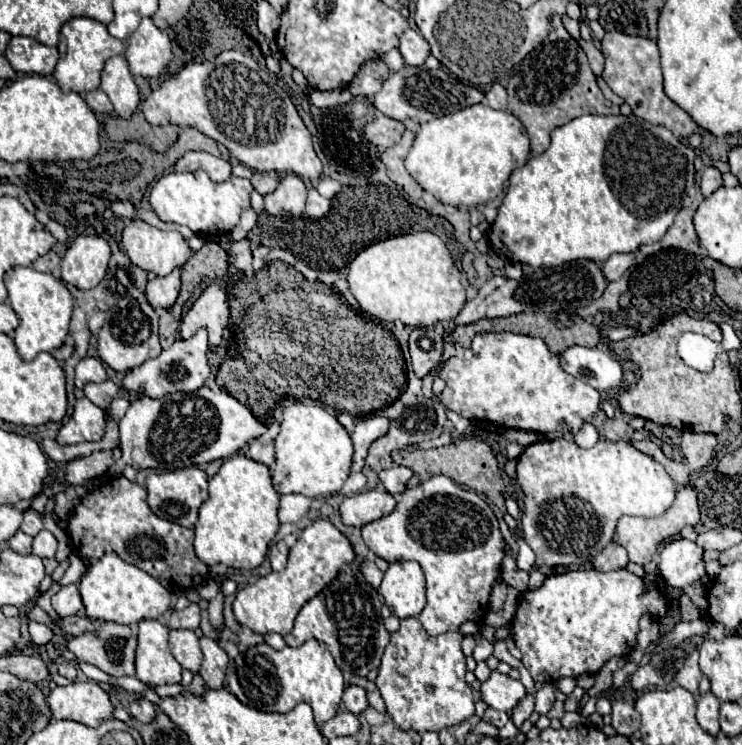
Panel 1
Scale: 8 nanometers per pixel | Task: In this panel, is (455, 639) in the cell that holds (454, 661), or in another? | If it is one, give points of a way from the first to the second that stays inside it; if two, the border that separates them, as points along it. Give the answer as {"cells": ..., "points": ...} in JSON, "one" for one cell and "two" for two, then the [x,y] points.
{"cells":"one","points":[[453,650]]}

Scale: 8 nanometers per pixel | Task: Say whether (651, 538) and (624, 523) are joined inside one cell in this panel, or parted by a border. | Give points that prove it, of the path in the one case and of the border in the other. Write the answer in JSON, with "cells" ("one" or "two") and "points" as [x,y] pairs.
{"cells":"one","points":[[637,530]]}

